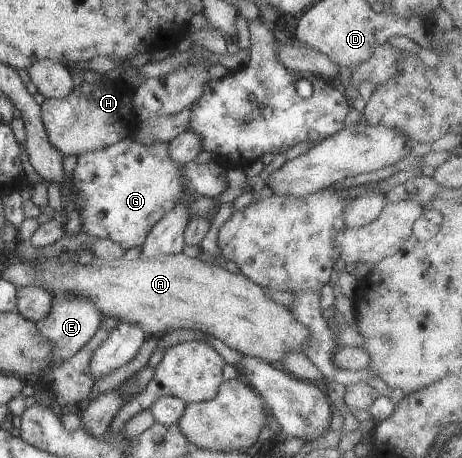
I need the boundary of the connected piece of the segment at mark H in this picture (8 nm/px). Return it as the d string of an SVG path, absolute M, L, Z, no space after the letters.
M101 75L98 82L88 84L83 81L64 98L46 99L41 105L42 119L51 144L63 155L76 155L80 157L89 151L98 151L111 146L120 140L134 134L137 119L133 106L134 89L122 82L111 81L107 75Z

